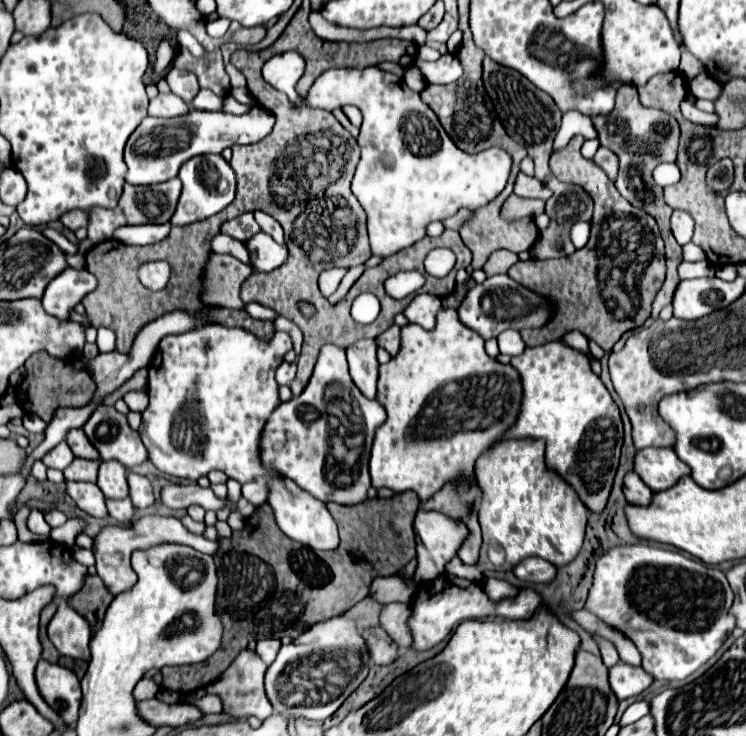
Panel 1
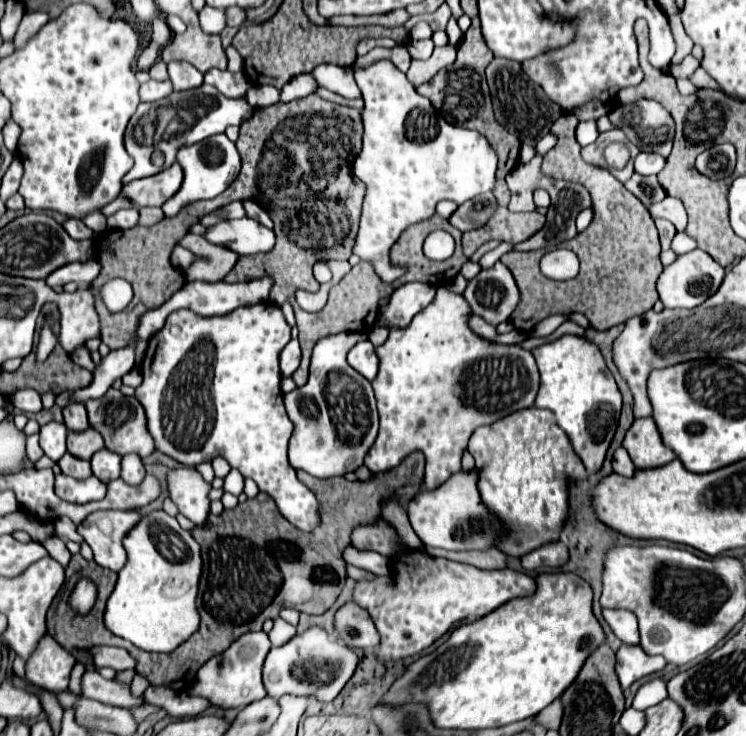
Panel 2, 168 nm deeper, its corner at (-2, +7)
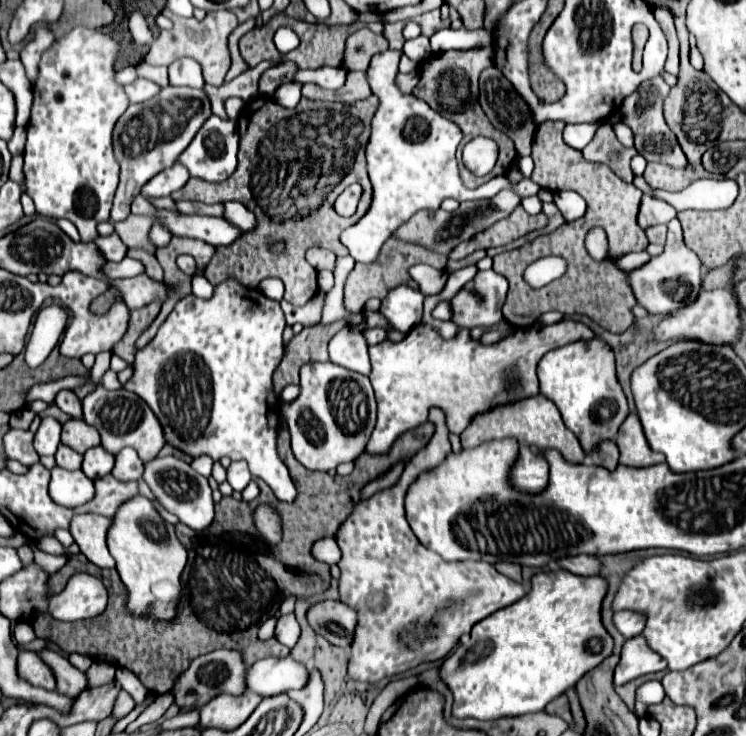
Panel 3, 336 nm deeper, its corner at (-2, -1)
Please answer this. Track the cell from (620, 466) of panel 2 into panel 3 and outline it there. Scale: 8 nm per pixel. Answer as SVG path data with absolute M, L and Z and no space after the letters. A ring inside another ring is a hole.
M602 440L596 450L592 452L592 460L596 466L604 466L608 470L614 470L618 466L618 446L612 440Z

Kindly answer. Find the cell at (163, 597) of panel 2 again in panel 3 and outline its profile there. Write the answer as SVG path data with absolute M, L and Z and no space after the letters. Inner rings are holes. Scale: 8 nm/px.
M134 496L120 504L112 518L106 544L116 560L116 570L128 588L128 610L134 616L150 616L158 620L174 618L180 596L180 576L188 552L176 538L174 526L168 526L166 522L162 526L162 518L148 498Z

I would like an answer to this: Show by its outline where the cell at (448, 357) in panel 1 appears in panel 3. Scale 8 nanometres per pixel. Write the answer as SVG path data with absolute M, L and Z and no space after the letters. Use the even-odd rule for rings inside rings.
M564 318L538 330L520 328L516 334L494 344L472 340L466 328L462 328L456 338L442 340L432 326L418 324L400 342L384 340L370 346L370 382L377 402L377 422L366 448L370 448L370 452L386 452L402 432L428 420L430 406L440 406L446 414L448 430L460 434L470 422L470 416L510 400L534 396L538 392L538 360L546 352L582 338L592 340L596 334L586 324Z

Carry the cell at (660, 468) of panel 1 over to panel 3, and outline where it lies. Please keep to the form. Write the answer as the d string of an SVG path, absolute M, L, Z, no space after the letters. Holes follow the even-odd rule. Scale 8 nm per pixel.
M628 414L628 418L622 422L616 434L616 446L620 450L620 464L624 466L642 468L664 462L662 454L650 450L642 432L642 424L636 414Z

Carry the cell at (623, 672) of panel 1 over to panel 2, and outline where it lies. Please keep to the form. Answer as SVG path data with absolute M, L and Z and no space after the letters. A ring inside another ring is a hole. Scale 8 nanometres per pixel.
M622 644L616 652L616 674L624 690L630 688L636 680L660 672L664 666L666 660L662 660L662 656L646 656L640 646L630 648Z

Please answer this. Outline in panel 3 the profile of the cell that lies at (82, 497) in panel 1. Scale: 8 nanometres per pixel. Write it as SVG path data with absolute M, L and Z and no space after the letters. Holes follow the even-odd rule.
M66 444L58 446L54 458L56 458L56 464L66 470L78 470L82 466L82 456L78 452L74 452L72 448L68 448Z

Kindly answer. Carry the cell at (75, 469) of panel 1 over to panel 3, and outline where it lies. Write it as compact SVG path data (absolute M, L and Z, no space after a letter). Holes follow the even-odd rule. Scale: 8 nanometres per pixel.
M70 418L68 422L62 424L62 442L76 452L84 454L88 448L94 448L100 444L100 436L94 426L86 424L84 420Z

